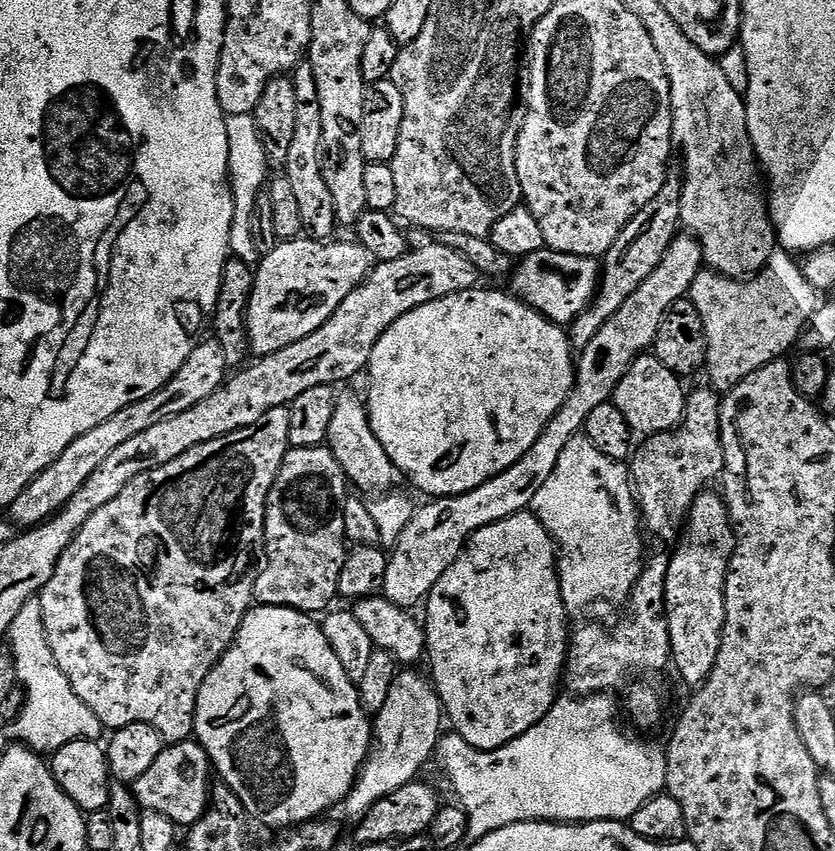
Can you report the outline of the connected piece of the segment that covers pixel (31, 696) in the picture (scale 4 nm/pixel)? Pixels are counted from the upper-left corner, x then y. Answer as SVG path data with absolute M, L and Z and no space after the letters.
M33 598L22 606L18 618L14 618L10 641L12 649L10 655L16 663L16 678L19 687L24 687L24 709L16 720L12 732L17 736L17 741L23 742L33 752L51 754L57 752L75 740L101 739L100 735L106 732L104 723L96 717L94 710L74 694L66 674L54 662L54 654L50 650L50 642L46 638L44 619L42 618L42 602Z

